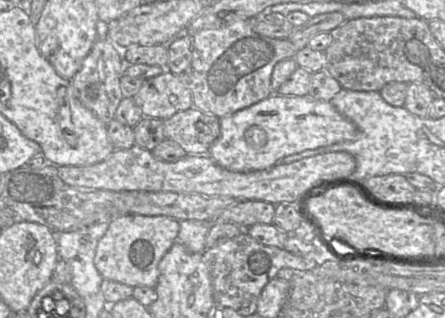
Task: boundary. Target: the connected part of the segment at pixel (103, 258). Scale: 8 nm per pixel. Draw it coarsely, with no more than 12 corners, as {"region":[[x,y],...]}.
{"region":[[121,215],[98,241],[104,279],[155,288],[180,222]]}

